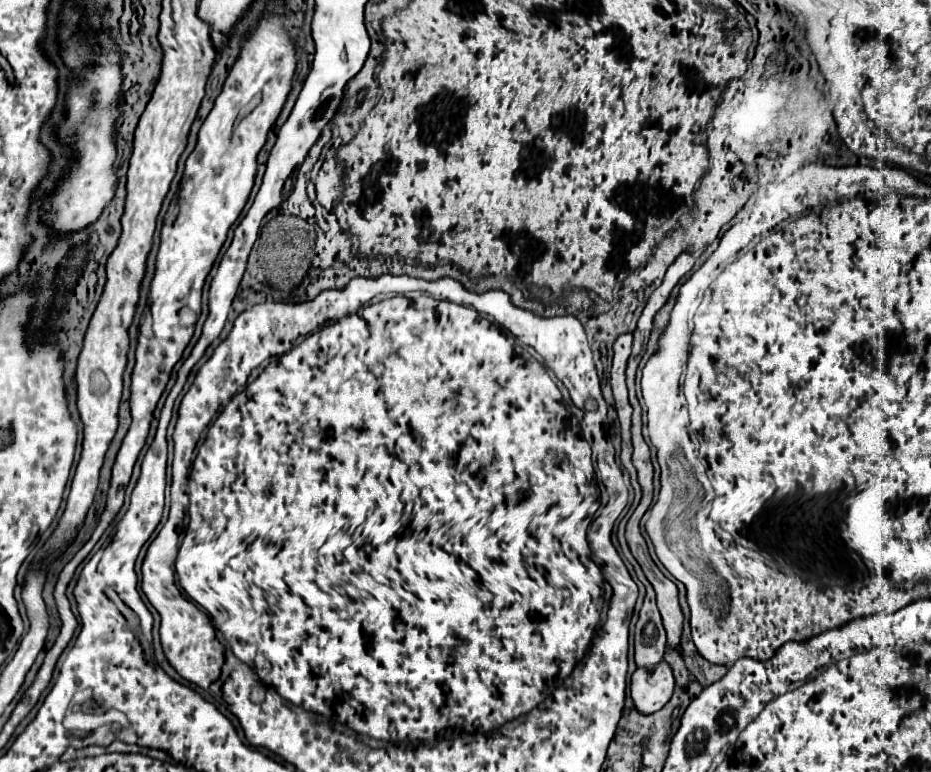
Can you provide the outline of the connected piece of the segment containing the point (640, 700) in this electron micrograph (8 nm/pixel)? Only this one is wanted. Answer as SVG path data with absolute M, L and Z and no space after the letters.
M663 661L655 673L643 673L643 669L637 669L631 677L629 693L633 699L635 709L641 715L651 715L659 711L673 695L673 673L671 667Z

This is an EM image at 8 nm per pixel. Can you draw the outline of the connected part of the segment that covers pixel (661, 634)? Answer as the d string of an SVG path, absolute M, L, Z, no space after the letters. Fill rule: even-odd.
M647 587L647 597L635 625L635 663L647 671L653 671L665 653L665 629L659 609L655 605L653 587Z

